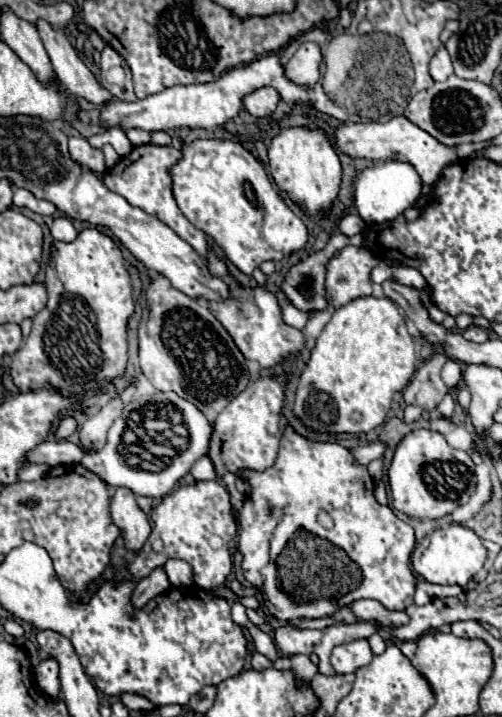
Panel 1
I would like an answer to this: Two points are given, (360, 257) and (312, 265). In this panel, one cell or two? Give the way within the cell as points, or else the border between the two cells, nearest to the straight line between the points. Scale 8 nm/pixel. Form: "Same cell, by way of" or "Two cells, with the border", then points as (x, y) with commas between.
Two cells, with the border (328, 310), (328, 304), (325, 300), (327, 262), (333, 257), (335, 252), (338, 252), (345, 246), (363, 247)

